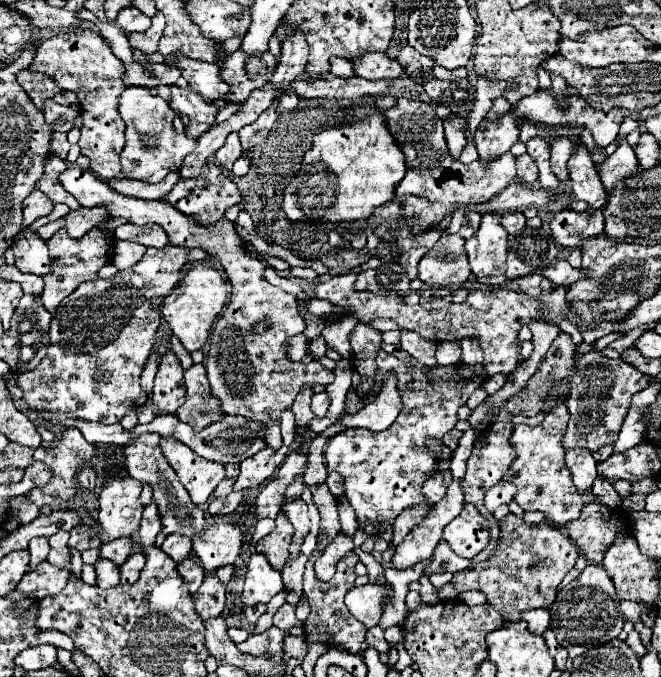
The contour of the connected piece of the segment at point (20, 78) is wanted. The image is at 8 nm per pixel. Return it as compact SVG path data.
M23 69L21 73L17 73L17 83L25 89L29 99L37 105L37 109L43 109L43 103L47 99L61 93L61 89L53 85L51 79L45 79L43 73L33 73L31 69Z

